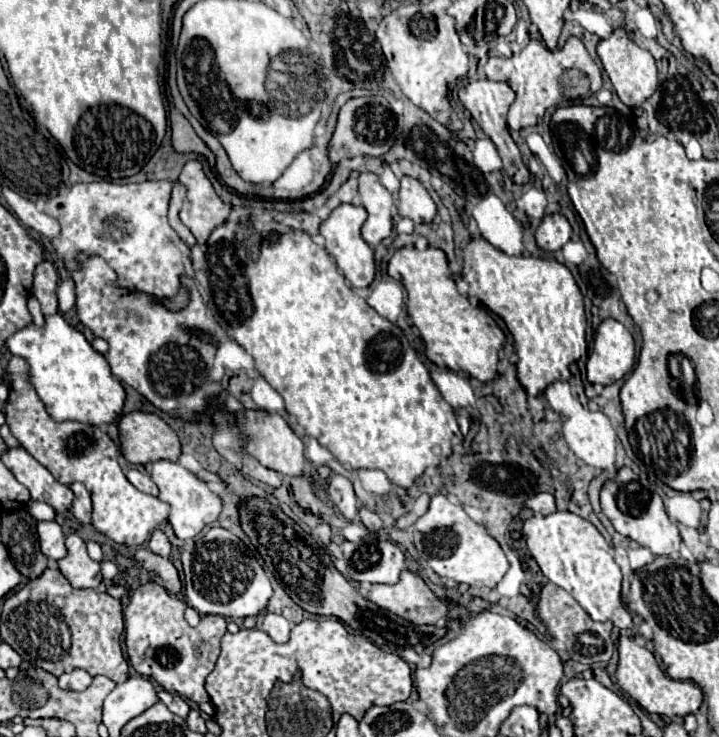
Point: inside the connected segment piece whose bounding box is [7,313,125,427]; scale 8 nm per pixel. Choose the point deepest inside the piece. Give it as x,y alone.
74,381

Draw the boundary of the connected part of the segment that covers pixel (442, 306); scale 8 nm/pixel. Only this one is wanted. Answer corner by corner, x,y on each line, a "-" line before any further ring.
401,247
391,257
387,273
407,289
407,313
421,333
429,361
453,371
463,371
483,383
497,375
497,351
503,343
503,331
485,309
473,309
471,303
457,293
443,251
435,247
423,251

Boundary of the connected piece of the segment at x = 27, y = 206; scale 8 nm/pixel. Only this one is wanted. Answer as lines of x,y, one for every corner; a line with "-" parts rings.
3,187
3,199
7,201
7,205
13,209
13,213
17,215
17,219
23,225
35,229
37,233
45,235
47,239
59,237
59,233
61,233
59,231
59,221
49,217
49,215
45,215
33,201
13,193
9,187

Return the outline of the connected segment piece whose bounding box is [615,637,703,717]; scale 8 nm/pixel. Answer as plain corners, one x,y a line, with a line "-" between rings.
619,637
619,663
617,663
617,685
621,691
625,691
629,697
633,697
647,713
657,713
657,715
679,715
685,717
689,713
697,713
697,709
701,707
703,701
703,693
701,689
691,683
691,681
677,681
671,679
669,675
665,675
659,667
659,663
655,661
655,655
651,651
647,651
645,647
637,645
633,639
629,637

